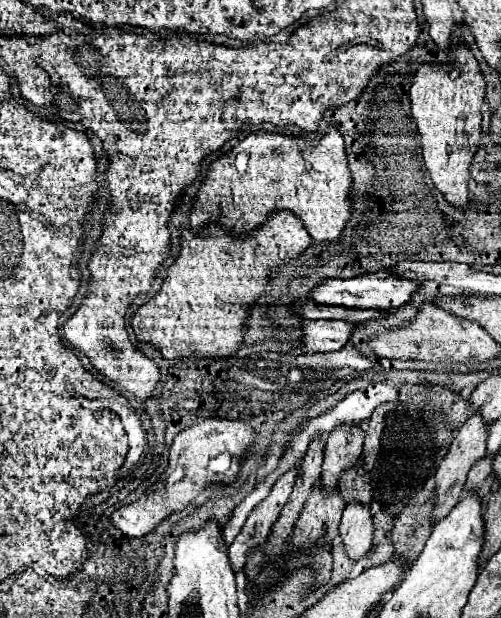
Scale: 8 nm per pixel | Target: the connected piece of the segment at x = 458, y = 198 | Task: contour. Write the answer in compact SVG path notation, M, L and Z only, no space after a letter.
M461 44L451 68L423 64L413 78L409 98L411 118L421 136L423 160L435 188L449 204L465 208L469 202L471 162L481 146L481 106L485 102L485 80L473 52Z

